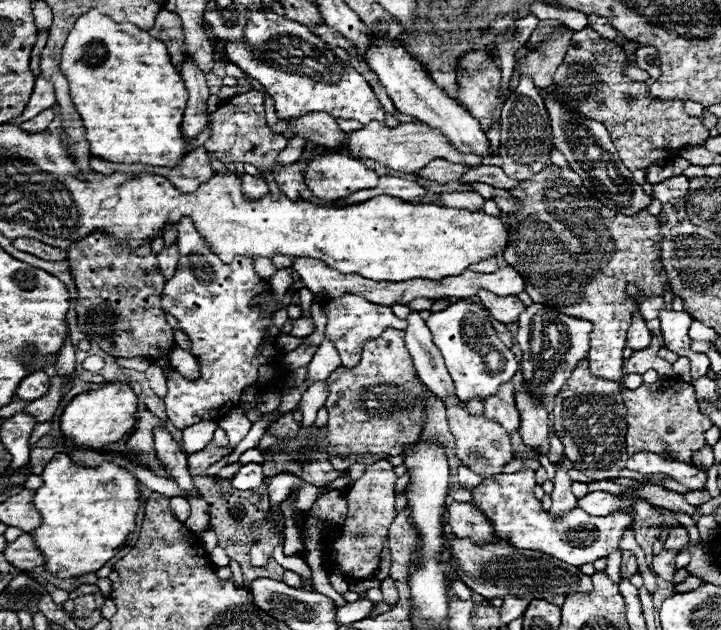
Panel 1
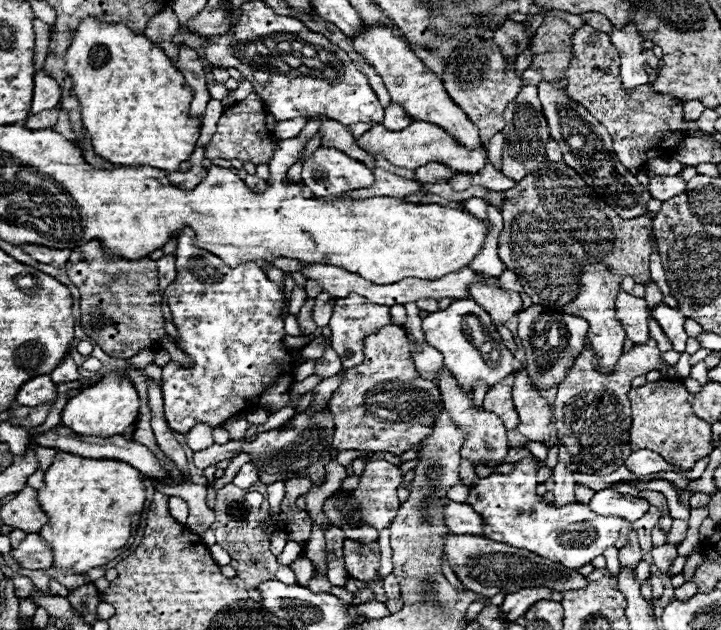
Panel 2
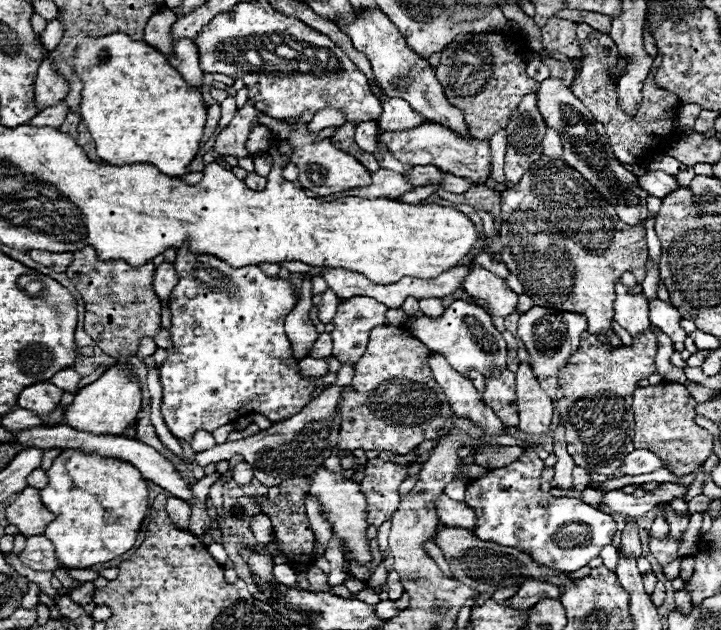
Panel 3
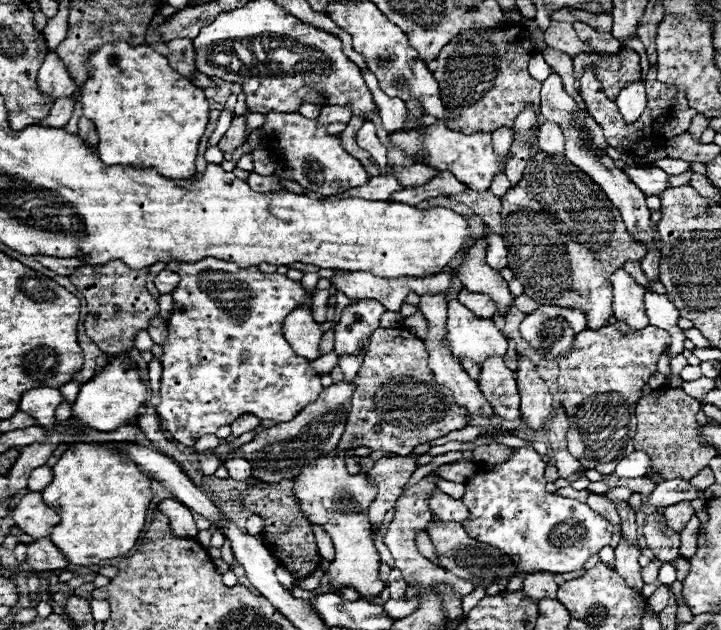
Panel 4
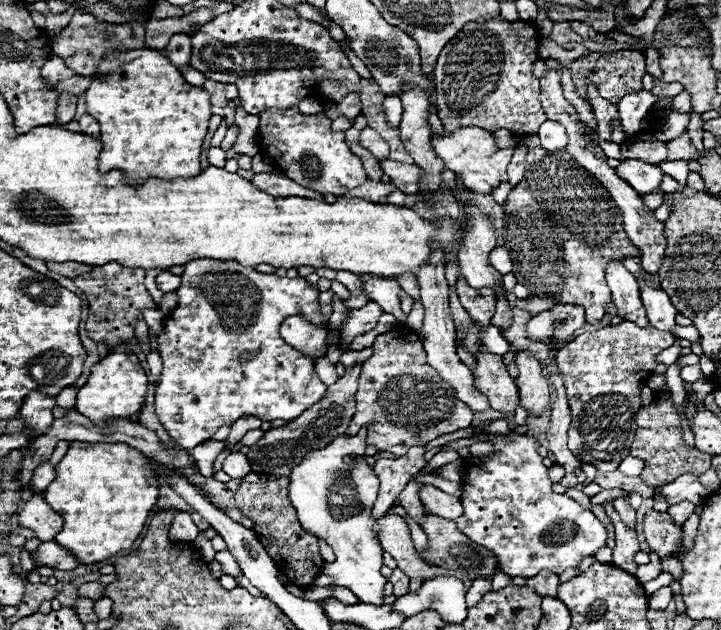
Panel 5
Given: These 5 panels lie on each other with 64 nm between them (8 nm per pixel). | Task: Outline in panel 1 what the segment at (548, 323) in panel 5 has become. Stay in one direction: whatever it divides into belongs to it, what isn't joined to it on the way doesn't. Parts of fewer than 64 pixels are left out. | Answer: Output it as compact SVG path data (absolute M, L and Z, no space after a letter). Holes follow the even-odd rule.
M530 304L520 314L516 340L520 344L520 350L524 352L520 366L530 396L546 404L554 400L554 396L558 396L560 390L566 388L570 374L574 372L578 362L588 358L590 332L592 332L592 324L588 320L566 316L544 304Z

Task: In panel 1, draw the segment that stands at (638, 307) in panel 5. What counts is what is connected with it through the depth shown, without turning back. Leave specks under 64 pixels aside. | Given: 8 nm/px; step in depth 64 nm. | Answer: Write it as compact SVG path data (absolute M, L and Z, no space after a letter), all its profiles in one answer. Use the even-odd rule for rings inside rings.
M634 314L632 324L628 328L628 338L626 338L626 346L632 350L640 350L640 348L648 348L650 344L650 330L646 328L646 322L640 314Z

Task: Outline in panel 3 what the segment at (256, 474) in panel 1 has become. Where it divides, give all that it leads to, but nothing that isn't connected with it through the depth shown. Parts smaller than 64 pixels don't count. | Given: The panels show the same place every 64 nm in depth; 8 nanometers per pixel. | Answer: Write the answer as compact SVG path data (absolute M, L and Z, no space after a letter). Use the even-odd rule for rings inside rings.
M242 462L242 464L238 464L236 468L234 468L234 482L238 484L238 486L246 486L246 484L250 484L250 480L254 478L254 474L252 474L252 466L250 464L246 464L246 462Z

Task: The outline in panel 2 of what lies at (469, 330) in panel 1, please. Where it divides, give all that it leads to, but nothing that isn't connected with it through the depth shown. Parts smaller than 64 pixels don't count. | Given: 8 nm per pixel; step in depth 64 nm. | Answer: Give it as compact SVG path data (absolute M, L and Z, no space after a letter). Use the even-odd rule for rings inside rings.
M454 300L446 310L434 312L422 320L426 340L444 354L444 364L460 384L464 392L472 392L476 382L484 382L488 388L506 376L514 374L512 352L504 346L502 336L492 324L490 316L474 300Z

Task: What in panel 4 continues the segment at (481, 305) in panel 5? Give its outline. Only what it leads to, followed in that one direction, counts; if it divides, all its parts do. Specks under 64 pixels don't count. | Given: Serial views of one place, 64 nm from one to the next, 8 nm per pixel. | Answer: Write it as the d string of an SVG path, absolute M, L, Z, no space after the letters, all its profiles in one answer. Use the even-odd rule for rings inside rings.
M466 288L460 292L460 302L464 306L468 306L470 310L474 310L478 316L482 318L492 318L496 314L496 306L492 304L492 300L488 296L480 296L480 294L474 294L474 292L468 292Z

